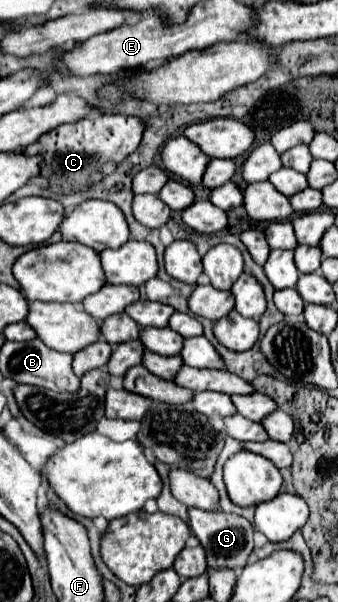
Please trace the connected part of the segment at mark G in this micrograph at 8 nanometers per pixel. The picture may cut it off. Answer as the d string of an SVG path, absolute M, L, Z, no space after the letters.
M188 508L188 518L190 518L190 530L200 540L210 568L240 570L240 568L246 566L246 560L248 560L248 556L254 548L254 542L252 542L254 528L244 516L226 514L226 512L220 512L220 510L206 512L206 510L198 510L198 508Z

